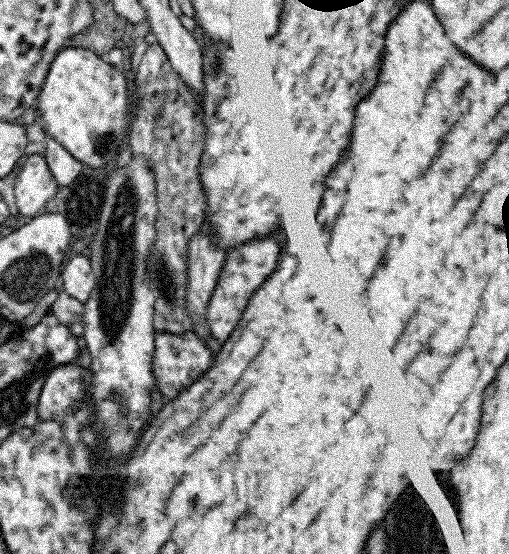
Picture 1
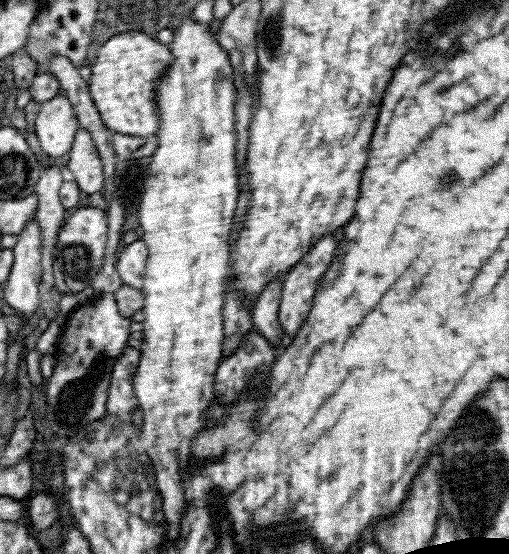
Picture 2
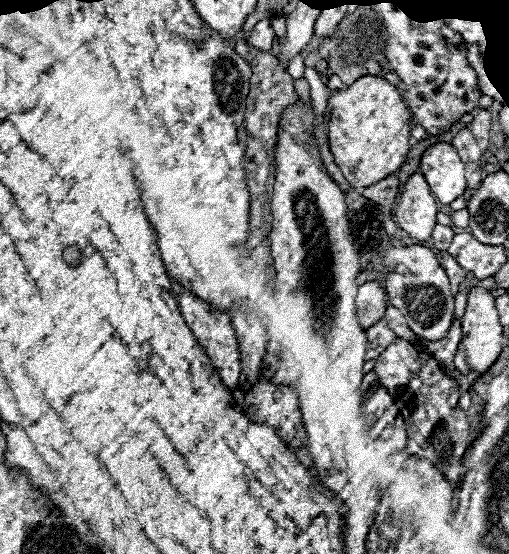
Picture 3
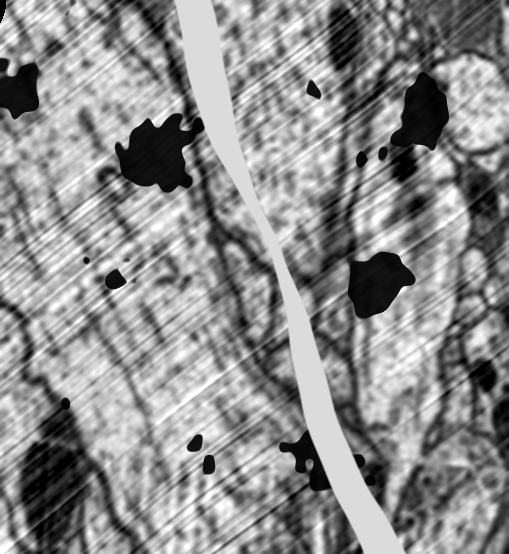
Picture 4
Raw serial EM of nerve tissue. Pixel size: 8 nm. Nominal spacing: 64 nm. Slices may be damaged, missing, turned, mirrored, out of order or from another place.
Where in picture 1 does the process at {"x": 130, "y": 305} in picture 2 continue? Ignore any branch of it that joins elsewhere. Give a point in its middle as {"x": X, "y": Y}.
{"x": 68, "y": 310}

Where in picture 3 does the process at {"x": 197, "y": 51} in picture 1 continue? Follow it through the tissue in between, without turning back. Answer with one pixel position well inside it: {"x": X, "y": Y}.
{"x": 300, "y": 25}

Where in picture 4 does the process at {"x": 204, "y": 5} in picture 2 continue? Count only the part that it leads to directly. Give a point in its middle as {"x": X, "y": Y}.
{"x": 412, "y": 33}

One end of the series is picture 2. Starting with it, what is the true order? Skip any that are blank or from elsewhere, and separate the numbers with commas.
2, 4, 3, 1

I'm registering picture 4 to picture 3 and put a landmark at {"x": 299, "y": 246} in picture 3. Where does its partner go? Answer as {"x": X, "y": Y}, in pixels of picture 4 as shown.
{"x": 394, "y": 205}

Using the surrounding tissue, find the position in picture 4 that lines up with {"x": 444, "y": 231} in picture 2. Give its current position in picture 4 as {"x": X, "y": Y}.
{"x": 107, "y": 231}

